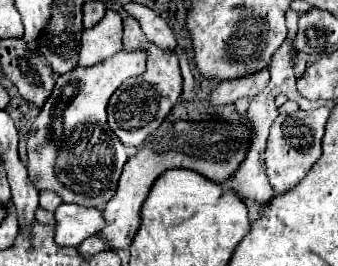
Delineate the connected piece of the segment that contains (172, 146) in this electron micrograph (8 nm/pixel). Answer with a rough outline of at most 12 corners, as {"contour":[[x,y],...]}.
{"contour":[[176,122],[124,164],[96,232],[126,250],[154,180],[190,168],[226,180],[246,158],[244,124]]}

